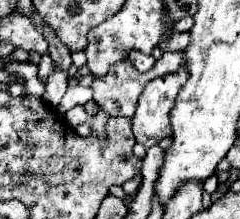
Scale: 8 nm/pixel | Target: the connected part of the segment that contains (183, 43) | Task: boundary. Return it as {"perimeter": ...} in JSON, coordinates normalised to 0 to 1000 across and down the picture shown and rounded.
{"perimeter":[[[717,137],[679,178],[663,215],[679,237],[692,233],[738,233],[771,228],[771,219],[792,196],[792,151],[788,146],[738,146]]]}

